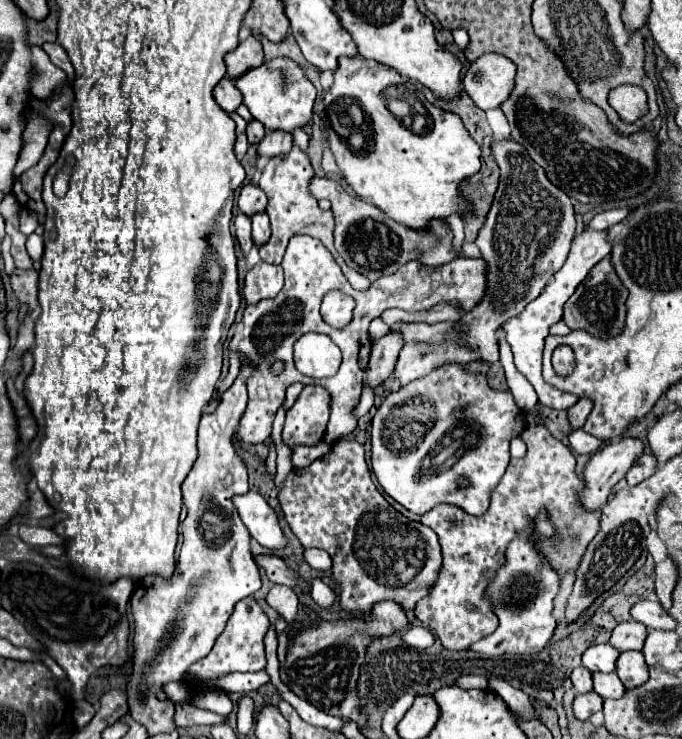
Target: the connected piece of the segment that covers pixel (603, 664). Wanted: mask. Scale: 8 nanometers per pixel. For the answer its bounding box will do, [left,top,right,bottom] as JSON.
[582,643,620,673]

